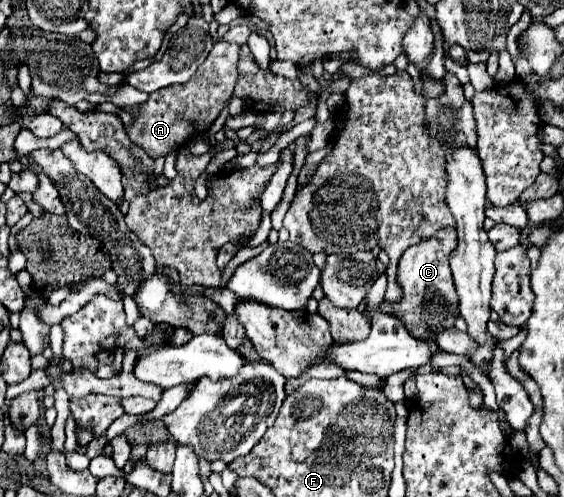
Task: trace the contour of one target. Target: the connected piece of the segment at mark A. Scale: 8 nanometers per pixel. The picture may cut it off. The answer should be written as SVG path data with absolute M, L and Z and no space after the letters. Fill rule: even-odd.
M217 41L211 55L205 59L203 65L199 65L189 83L171 85L151 93L147 103L141 103L139 111L133 113L131 125L125 125L131 143L141 147L151 159L157 159L193 141L187 137L205 133L233 95L237 83L237 53L239 45Z

